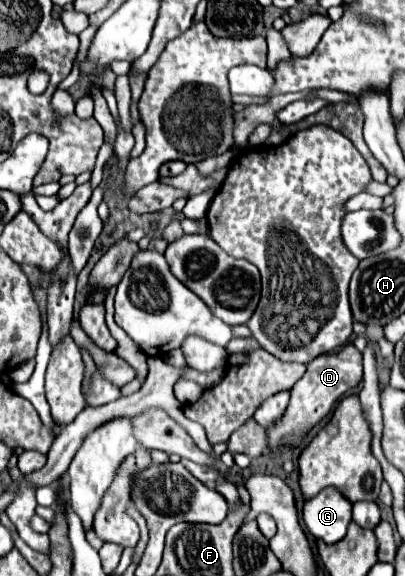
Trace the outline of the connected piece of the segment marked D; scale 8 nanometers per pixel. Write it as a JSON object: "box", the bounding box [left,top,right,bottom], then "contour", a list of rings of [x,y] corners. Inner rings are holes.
{"box":[268,343,362,447],"contour":[[[346,343],[338,351],[316,357],[312,363],[306,365],[304,377],[290,391],[292,397],[290,397],[290,405],[288,405],[284,417],[272,429],[268,429],[268,439],[270,439],[268,447],[274,447],[276,443],[280,443],[284,439],[284,435],[290,435],[290,433],[306,435],[322,417],[328,415],[332,405],[348,389],[352,389],[360,383],[360,379],[362,379],[362,353],[352,343]]]}

